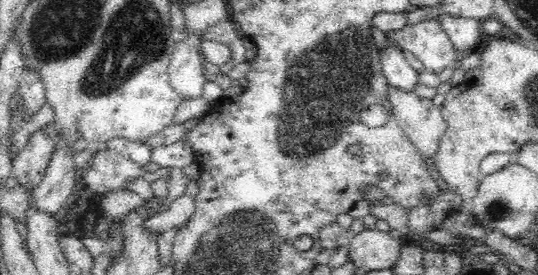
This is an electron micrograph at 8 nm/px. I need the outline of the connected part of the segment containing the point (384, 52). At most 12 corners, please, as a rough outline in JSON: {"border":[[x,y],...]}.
{"border":[[396,44],[380,49],[390,87],[416,91],[418,73]]}

